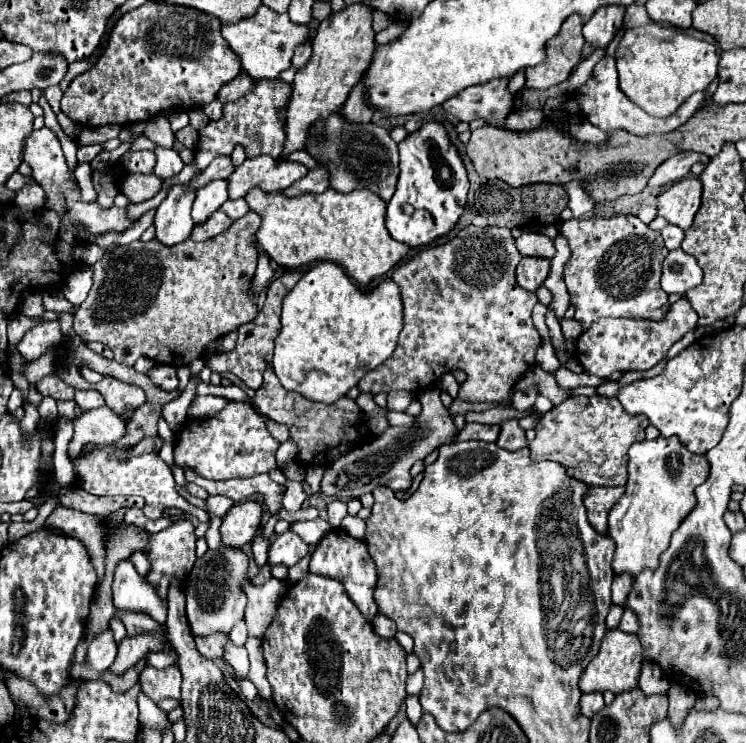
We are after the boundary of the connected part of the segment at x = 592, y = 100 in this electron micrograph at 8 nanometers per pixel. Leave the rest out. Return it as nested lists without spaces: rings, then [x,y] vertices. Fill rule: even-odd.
[[[601,58],[597,62],[597,66],[593,68],[591,72],[591,78],[587,80],[585,86],[581,86],[575,94],[575,100],[577,104],[581,106],[581,114],[587,122],[591,122],[593,126],[599,126],[601,130],[611,130],[611,128],[625,128],[629,130],[631,134],[637,134],[637,136],[643,136],[643,134],[651,134],[651,132],[657,132],[657,134],[665,134],[665,132],[671,132],[675,128],[679,128],[683,122],[687,122],[707,100],[709,96],[705,92],[695,92],[693,96],[689,96],[675,114],[667,116],[667,118],[653,118],[649,116],[647,112],[643,114],[643,110],[633,104],[617,86],[617,70],[615,70],[615,60],[613,58]]]

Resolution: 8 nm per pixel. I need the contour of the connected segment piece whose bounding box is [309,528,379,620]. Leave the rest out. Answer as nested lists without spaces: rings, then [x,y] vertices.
[[[333,528],[319,544],[315,554],[311,556],[311,564],[309,570],[313,574],[321,574],[321,576],[329,576],[339,580],[345,586],[347,596],[355,602],[355,606],[361,610],[363,616],[367,616],[367,620],[373,620],[379,614],[379,608],[375,608],[375,584],[377,584],[377,572],[375,572],[375,562],[371,560],[369,552],[367,552],[367,544],[363,544],[363,540],[357,540],[353,536],[349,536],[345,530],[341,528]]]

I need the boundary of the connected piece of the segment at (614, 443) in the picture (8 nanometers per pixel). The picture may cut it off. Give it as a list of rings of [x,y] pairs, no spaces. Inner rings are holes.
[[[573,396],[541,416],[537,436],[533,442],[529,442],[529,450],[533,460],[555,460],[565,464],[571,476],[589,486],[625,486],[627,460],[629,460],[627,450],[633,442],[645,438],[647,426],[649,426],[647,416],[631,416],[629,412],[625,412],[625,408],[619,404],[617,398],[607,400],[601,396]]]

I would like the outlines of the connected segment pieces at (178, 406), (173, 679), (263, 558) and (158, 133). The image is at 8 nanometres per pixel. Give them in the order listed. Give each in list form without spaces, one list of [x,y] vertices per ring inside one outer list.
[[[196,375],[189,381],[186,390],[177,399],[163,406],[162,416],[167,420],[169,428],[173,428],[173,432],[179,432],[183,422],[187,419],[187,409],[196,396],[196,387],[199,381],[201,379]]]
[[[145,666],[141,670],[139,682],[143,684],[143,694],[153,702],[181,696],[181,672],[177,666],[167,666],[163,670]]]
[[[261,528],[253,540],[253,560],[259,566],[263,566],[267,562],[267,550],[269,550],[269,538],[263,536],[263,528]]]
[[[159,116],[159,118],[151,120],[145,126],[143,134],[149,140],[153,140],[157,146],[165,146],[165,148],[173,148],[175,146],[175,132],[171,130],[171,124],[169,124],[167,116]]]

